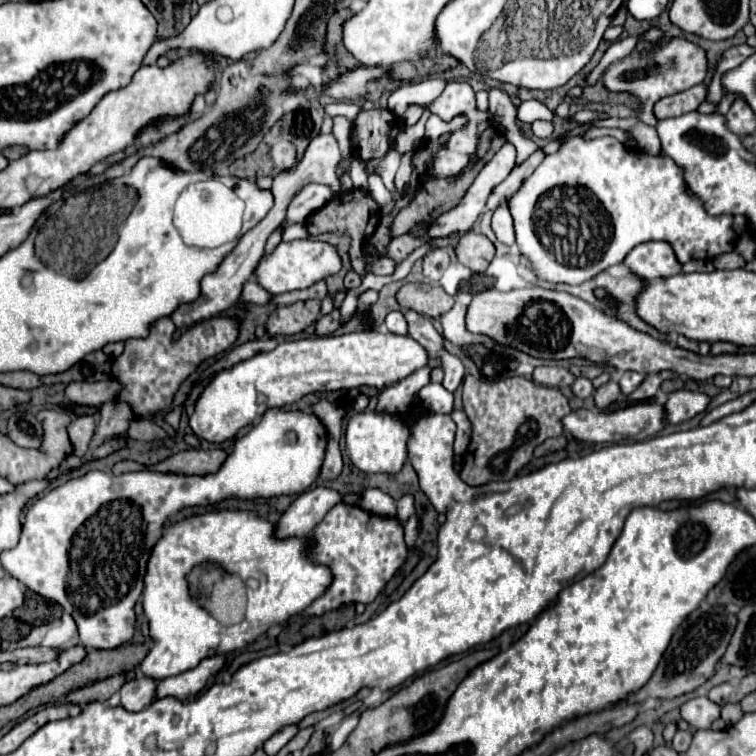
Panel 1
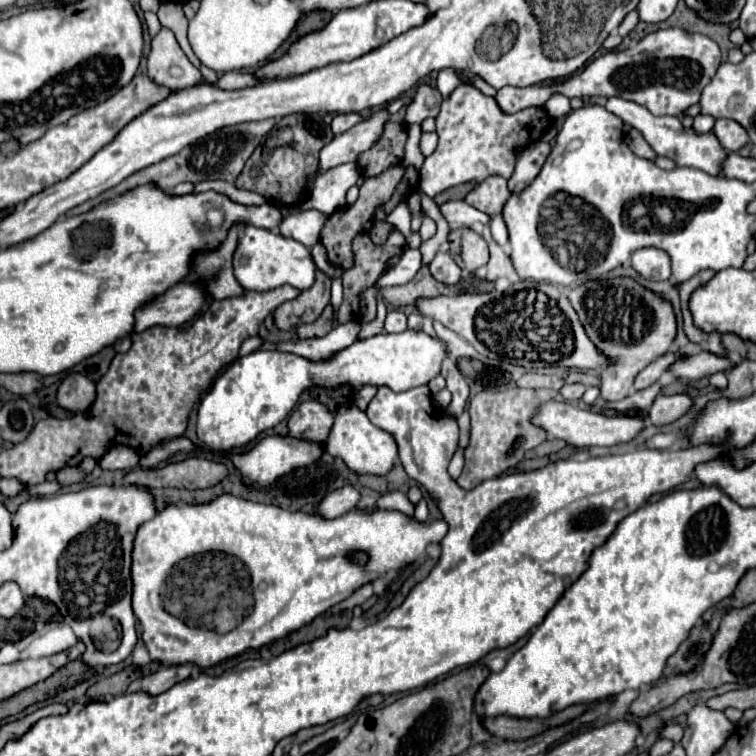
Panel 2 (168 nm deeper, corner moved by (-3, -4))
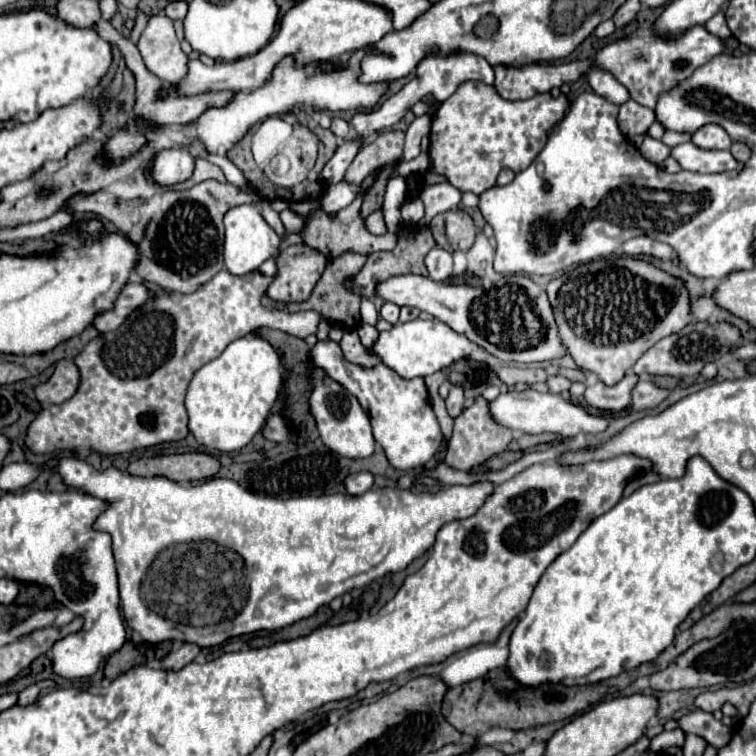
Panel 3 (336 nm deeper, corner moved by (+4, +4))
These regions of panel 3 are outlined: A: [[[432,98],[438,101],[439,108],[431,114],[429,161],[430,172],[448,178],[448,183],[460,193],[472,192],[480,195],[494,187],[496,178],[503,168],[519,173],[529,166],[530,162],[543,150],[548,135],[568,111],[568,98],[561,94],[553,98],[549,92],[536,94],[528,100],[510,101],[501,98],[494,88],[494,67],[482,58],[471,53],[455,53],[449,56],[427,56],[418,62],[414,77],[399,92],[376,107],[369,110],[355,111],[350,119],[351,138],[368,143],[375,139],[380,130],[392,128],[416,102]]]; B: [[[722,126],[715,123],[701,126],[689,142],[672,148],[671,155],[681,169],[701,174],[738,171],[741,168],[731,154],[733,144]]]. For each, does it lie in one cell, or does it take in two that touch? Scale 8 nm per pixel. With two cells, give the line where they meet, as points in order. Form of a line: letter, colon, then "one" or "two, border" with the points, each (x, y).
A: two, border (493, 85), (480, 80), (463, 81), (450, 95), (439, 103)
B: two, border (689, 141), (705, 149), (729, 150)

